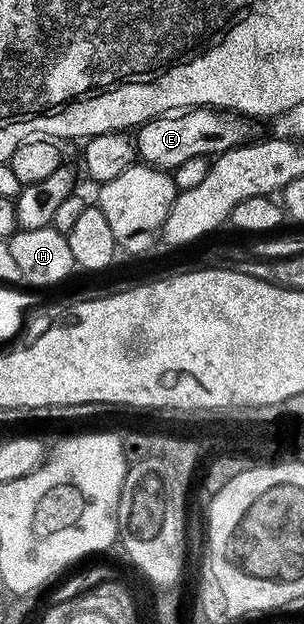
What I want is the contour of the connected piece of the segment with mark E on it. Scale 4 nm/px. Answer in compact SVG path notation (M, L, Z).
M192 107L177 113L158 115L136 131L136 155L147 167L173 173L192 157L217 157L251 138L251 120L213 107Z

